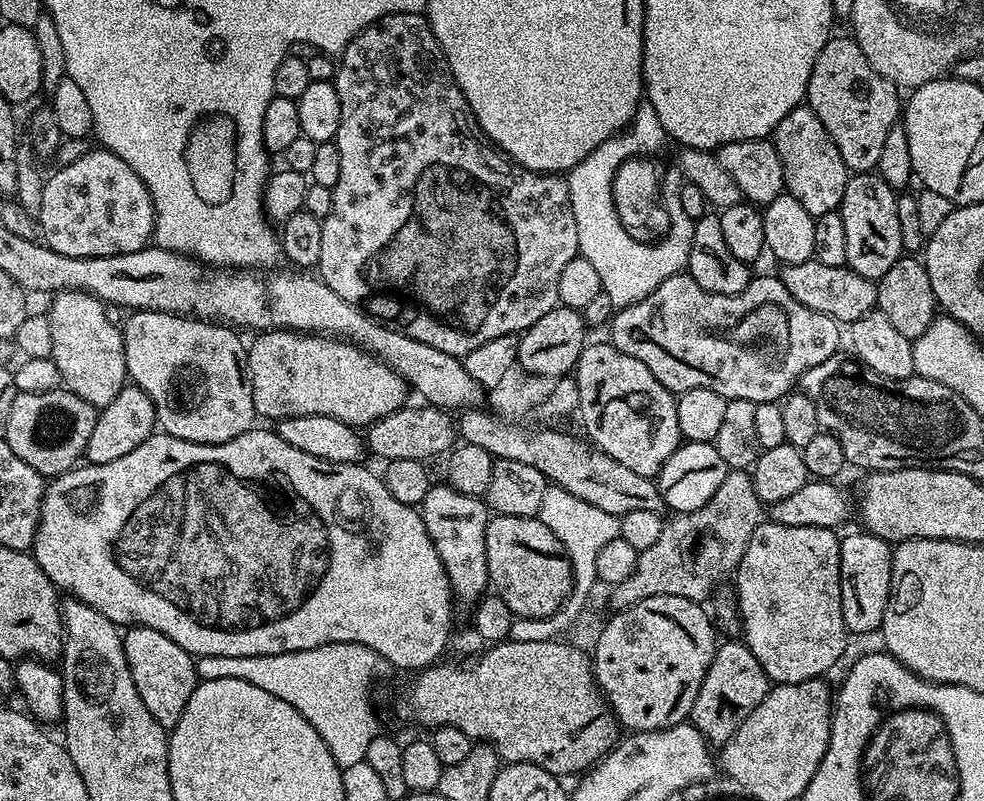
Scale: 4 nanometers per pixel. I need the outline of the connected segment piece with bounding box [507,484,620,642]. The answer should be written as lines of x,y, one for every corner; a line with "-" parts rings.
550,484
546,493
542,494
542,503
537,512
537,519
550,527
558,538
565,555
572,566
571,594
567,596
563,606
552,616
545,619
526,619
515,617
508,631
507,639
516,642
538,642
544,640
565,639
572,630
576,629
590,598
590,594
598,584
597,558
602,547
620,535
620,517
610,514
582,500
560,486

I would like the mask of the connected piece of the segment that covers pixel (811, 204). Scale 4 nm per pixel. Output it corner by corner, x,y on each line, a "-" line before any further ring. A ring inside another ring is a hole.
801,106
790,110
782,122
778,122
774,133
774,143
778,150
778,158
782,162
782,174
787,195
793,196
811,216
821,216
827,212
835,212
842,202
842,194
846,190
846,182
849,178
846,162
842,162
842,154
838,154
838,146
826,134
826,126
818,122
818,114
814,114
811,108

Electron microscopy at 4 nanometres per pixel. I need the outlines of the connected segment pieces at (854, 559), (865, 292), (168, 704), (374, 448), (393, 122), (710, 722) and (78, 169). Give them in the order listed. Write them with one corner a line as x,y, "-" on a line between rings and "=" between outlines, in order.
859,530
840,541
840,589
842,590
842,618
849,633
872,632
884,623
892,581
892,549
887,540
=
815,258
797,264
785,264
779,269
781,282
802,302
802,306
810,306
810,310
826,314
834,318
841,326
850,326
862,314
876,308
877,281
858,274
847,266
822,266
=
129,627
123,633
124,653
130,666
130,678
134,678
134,686
138,686
138,695
146,710
150,710
154,722
165,730
170,730
182,718
182,710
186,710
186,702
190,702
190,694
194,694
198,677
196,660
178,642
170,642
166,634
158,634
153,628
=
405,406
394,414
386,414
381,420
375,420
366,428
366,448
380,459
380,462
410,458
429,462
435,456
443,457
457,443
458,431
453,417
443,408
=
418,12
390,14
389,16
384,16
381,20
376,20
370,26
363,28
344,48
344,51
339,53
334,83
338,90
338,102
342,106
342,118
338,122
338,134
334,141
342,154
342,167
338,182
331,189
334,194
334,210
330,210
330,214
322,221
322,258
318,265
319,279
323,280
326,286
330,286
330,290
334,290
334,294
338,294
338,298
342,298
346,302
363,308
373,320
378,320
381,324
386,324
388,327
398,330
418,342
426,342
426,346
434,346
434,350
442,350
446,354
459,356
461,358
468,356
470,350
478,350
478,346
482,346
494,338
523,334
527,328
534,326
534,322
538,322
538,318
542,318
542,314
550,314
550,310
557,308
560,304
560,299
558,298
558,278
562,275
562,269
566,266
566,262
573,260
580,250
578,226
574,222
574,210
570,202
568,181
560,174
531,172
530,169
523,168
520,164
516,163
511,156
504,155
504,153
485,136
484,131
480,128
480,123
474,118
474,114
470,110
470,106
466,102
466,98
454,78
454,74
448,68
448,63
445,62
444,55
440,52
438,38
434,38
432,28
428,25
427,15
=
734,638
726,639
728,641
725,644
723,641
717,647
714,658
706,670
706,678
702,678
698,698
694,698
694,706
690,717
691,724
700,731
705,740
712,746
722,746
736,733
738,726
742,726
742,722
746,722
750,710
754,710
754,706
758,706
758,702
762,702
762,698
766,698
770,687
768,675
762,670
758,658
754,658
754,654
749,650
748,645
739,639
736,639
737,641
730,639
=
93,150
83,154
76,162
57,167
56,170
52,177
49,175
45,179
42,190
38,232
43,243
58,254
67,256
134,254
149,247
156,230
156,211
142,178
138,178
138,174
134,174
134,170
130,170
122,158
107,150

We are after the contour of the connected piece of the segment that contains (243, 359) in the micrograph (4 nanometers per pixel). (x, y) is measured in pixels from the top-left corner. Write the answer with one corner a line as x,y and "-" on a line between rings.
133,311
129,316
132,317
130,317
125,324
122,324
128,380
133,384
137,384
142,390
146,390
150,402
154,402
156,422
159,431
163,433
163,435
173,436
179,440
194,442
195,444
225,444
234,438
238,438
242,434
246,434
254,427
258,417
256,415
256,407
254,406
254,398
252,397
252,384
248,380
248,349
245,341
240,341
239,338
235,336
237,333
233,331
231,327
225,326
220,322
209,322
190,316
178,316
175,312

